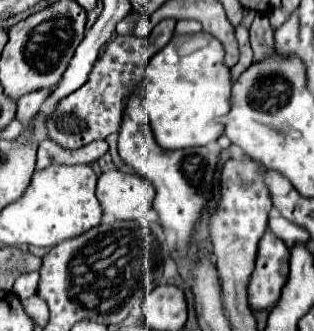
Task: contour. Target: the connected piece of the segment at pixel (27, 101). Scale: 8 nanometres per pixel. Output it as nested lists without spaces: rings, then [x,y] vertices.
[[[38,90],[38,92],[30,92],[30,94],[26,94],[26,96],[22,96],[22,98],[18,100],[20,120],[22,120],[24,128],[28,126],[30,118],[32,118],[32,116],[38,112],[40,104],[46,100],[46,96],[48,96],[48,94],[50,94],[50,90]]]

